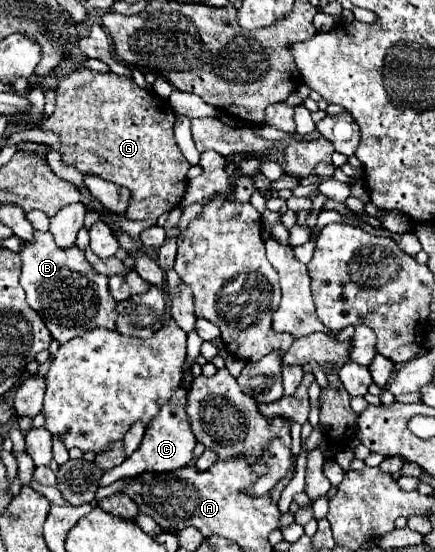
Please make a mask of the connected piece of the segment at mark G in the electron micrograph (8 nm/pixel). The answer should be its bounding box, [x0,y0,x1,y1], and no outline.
[41,69,189,219]

